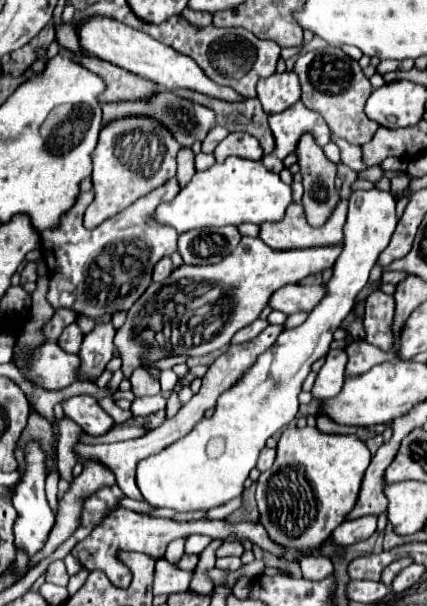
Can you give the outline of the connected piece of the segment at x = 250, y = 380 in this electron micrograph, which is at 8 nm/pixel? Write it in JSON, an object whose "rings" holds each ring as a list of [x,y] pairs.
{"rings":[[[372,188],[356,190],[350,196],[342,254],[334,264],[334,274],[326,282],[326,296],[320,300],[318,308],[308,314],[304,324],[284,330],[242,380],[218,398],[210,420],[200,420],[188,436],[138,464],[136,484],[152,506],[174,508],[176,512],[210,510],[242,494],[244,480],[256,466],[266,440],[294,420],[298,394],[312,362],[328,354],[334,330],[352,312],[356,294],[366,286],[370,270],[378,254],[388,246],[396,224],[396,196],[392,192]]]}

